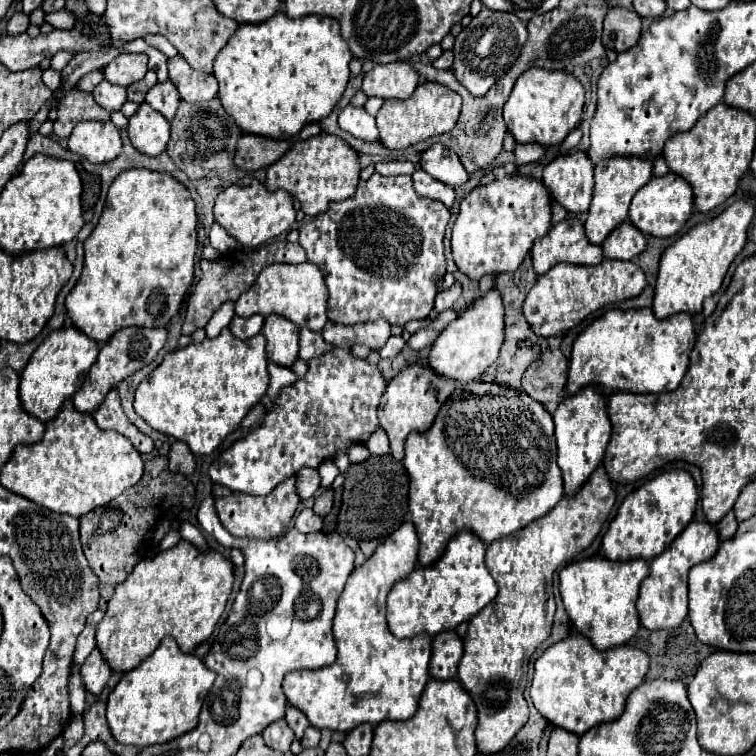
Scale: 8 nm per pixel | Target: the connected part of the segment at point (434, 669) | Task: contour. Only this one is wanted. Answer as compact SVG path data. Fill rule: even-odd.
M442 631L432 641L430 675L434 679L456 679L458 661L462 657L462 641L454 631Z

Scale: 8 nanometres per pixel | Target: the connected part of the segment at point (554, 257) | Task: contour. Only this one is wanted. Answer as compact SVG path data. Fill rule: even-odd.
M572 215L554 225L544 237L536 239L530 257L536 275L544 275L558 263L596 265L604 259L602 247L586 239L584 225Z

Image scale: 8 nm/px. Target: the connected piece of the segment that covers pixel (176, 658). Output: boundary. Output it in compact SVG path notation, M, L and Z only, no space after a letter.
M164 637L156 651L136 669L128 671L110 693L108 725L114 739L144 749L148 745L178 739L188 733L188 729L192 731L214 679L216 673L210 671L202 659L182 653L172 637Z

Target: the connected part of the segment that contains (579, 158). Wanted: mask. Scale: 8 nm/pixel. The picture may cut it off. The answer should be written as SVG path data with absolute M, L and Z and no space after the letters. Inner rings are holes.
M582 151L558 155L544 167L542 183L568 213L584 213L592 201L594 165Z

